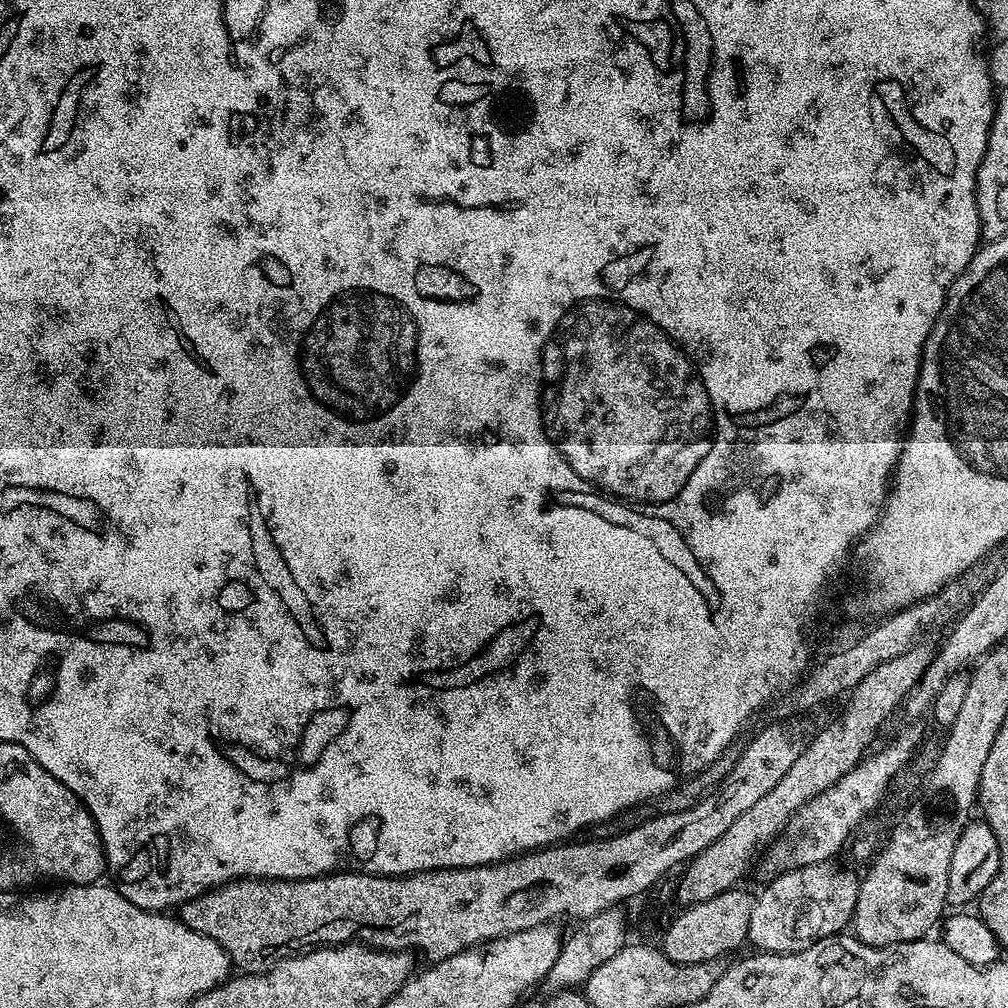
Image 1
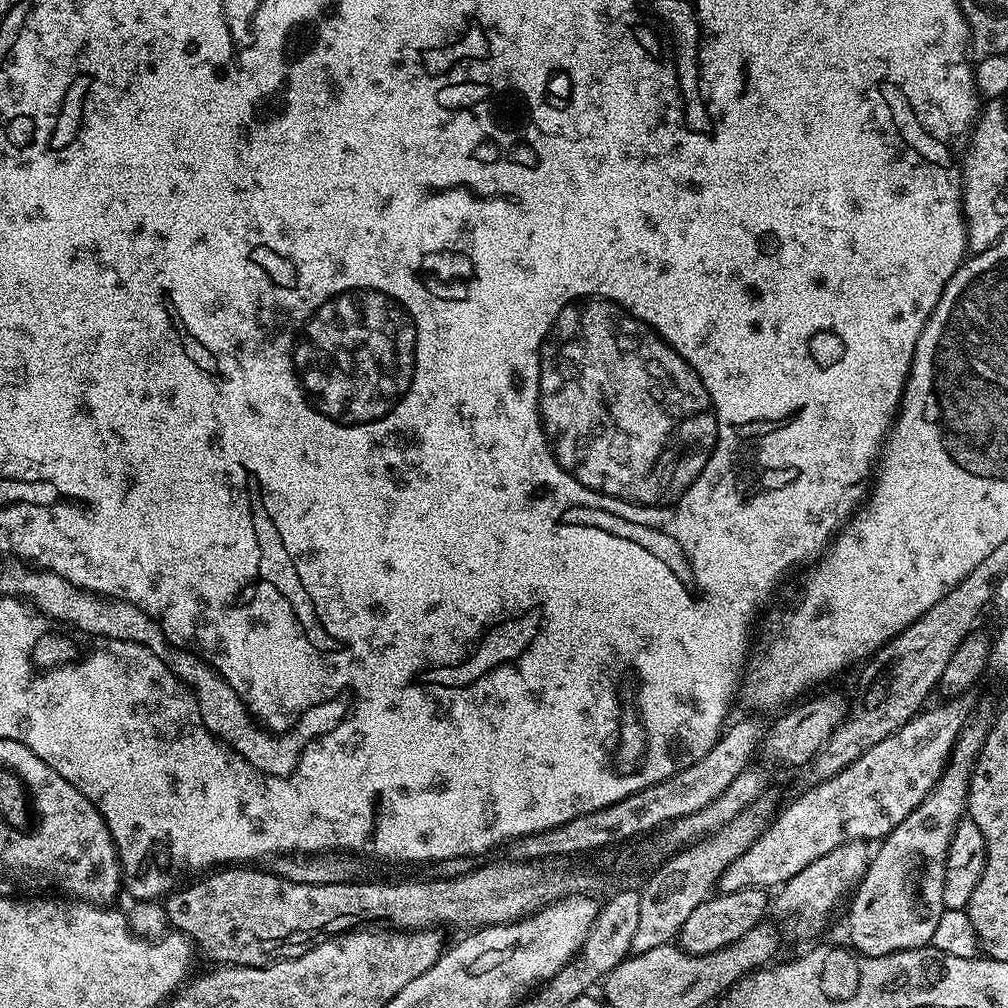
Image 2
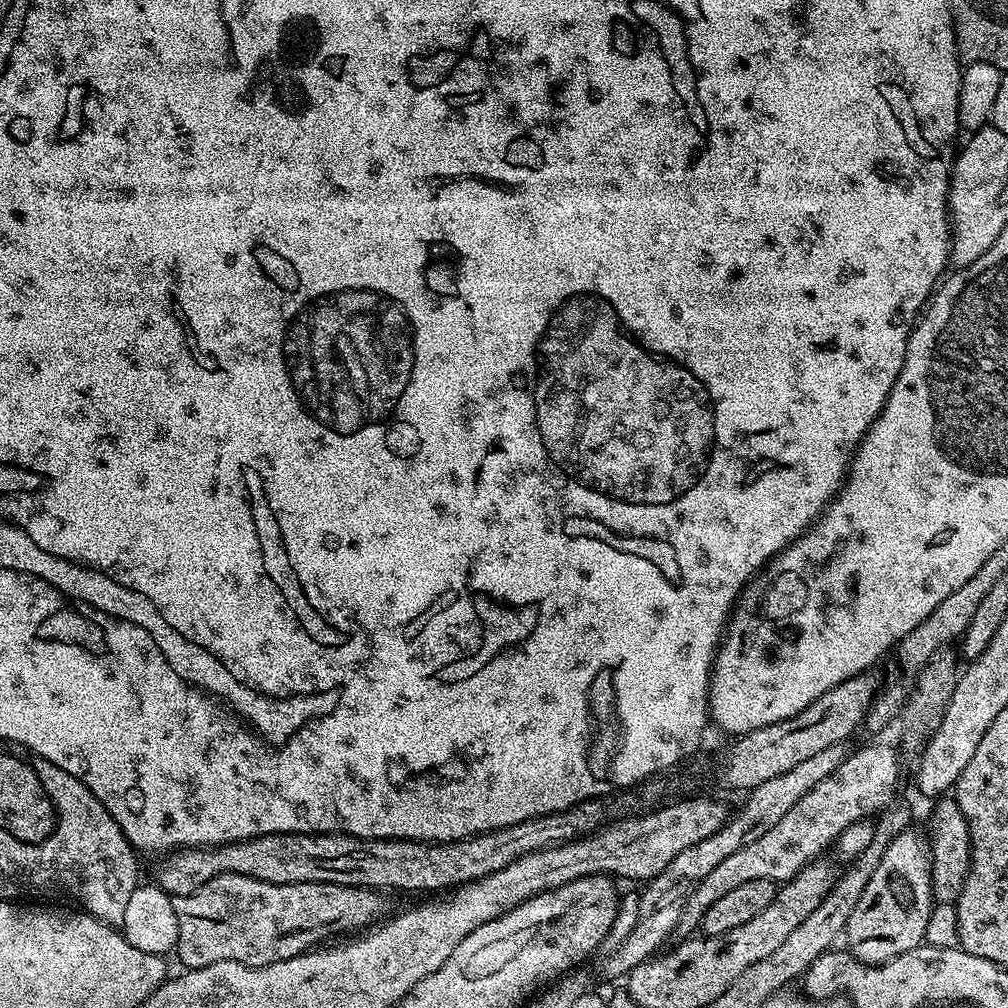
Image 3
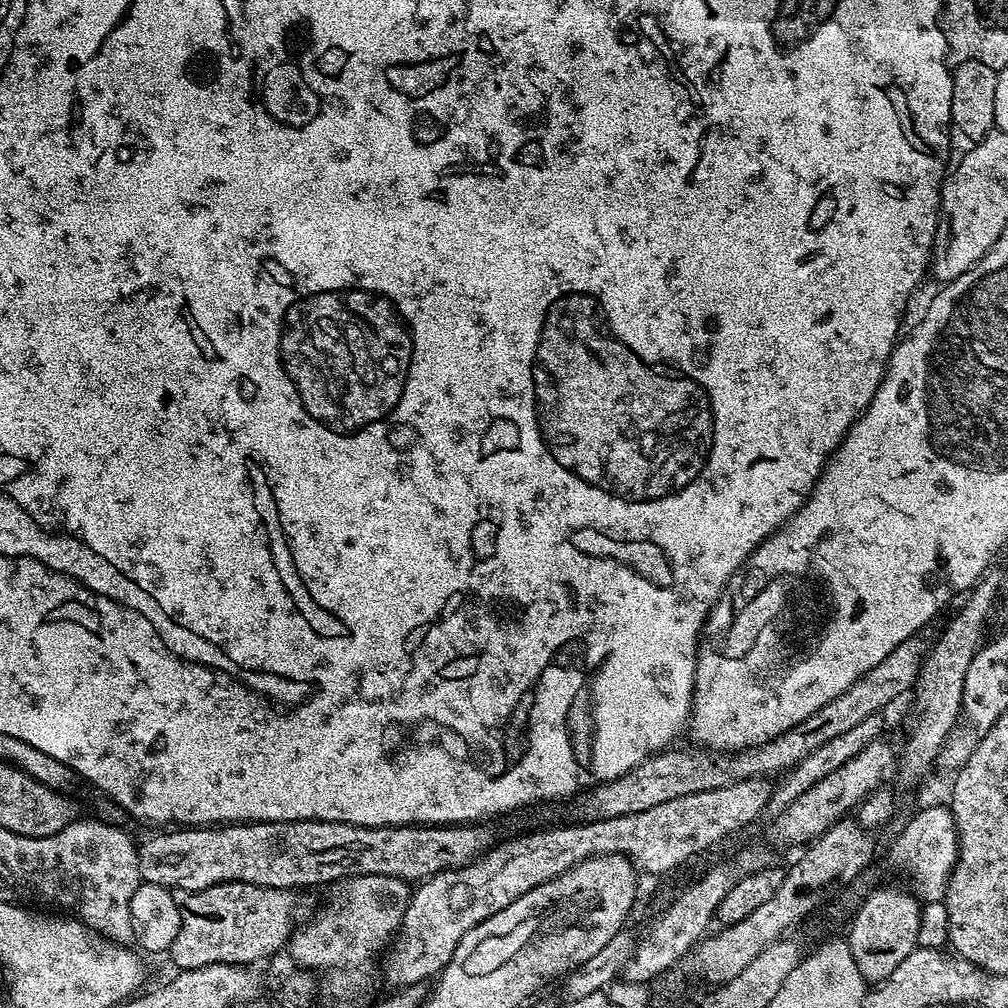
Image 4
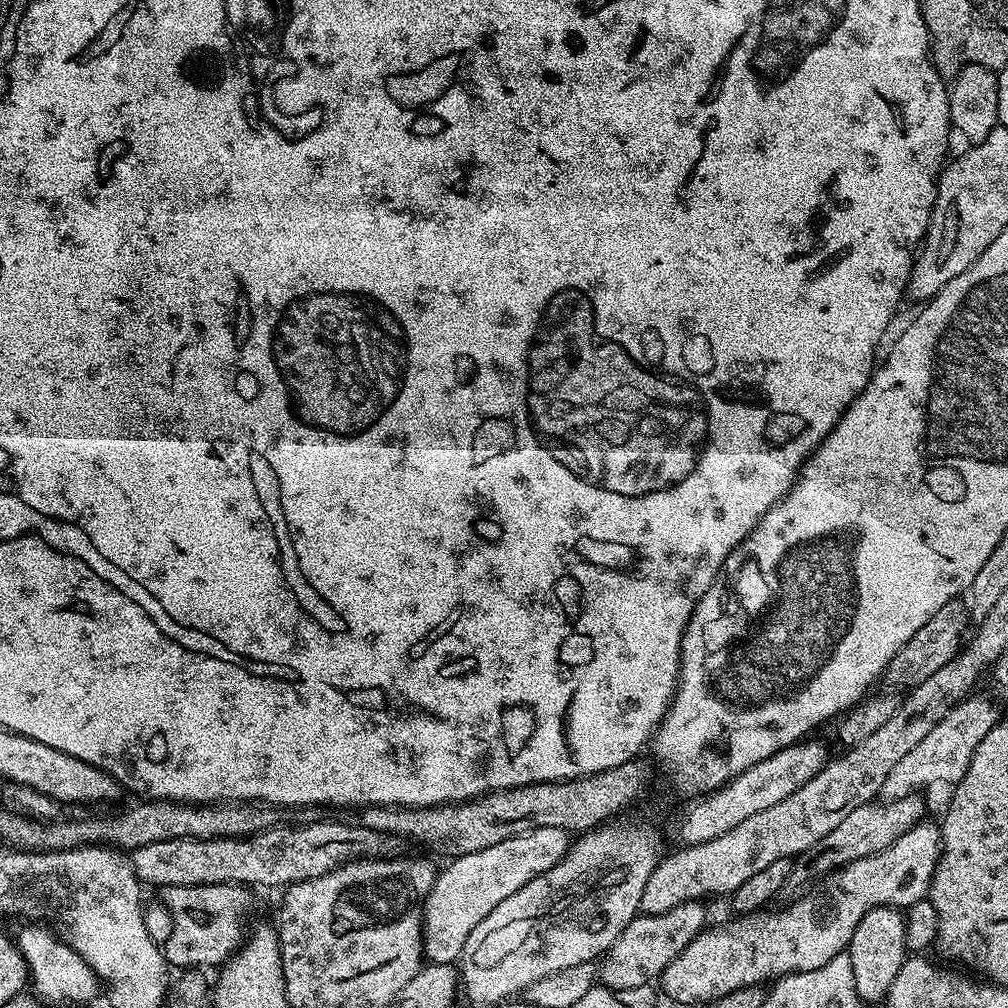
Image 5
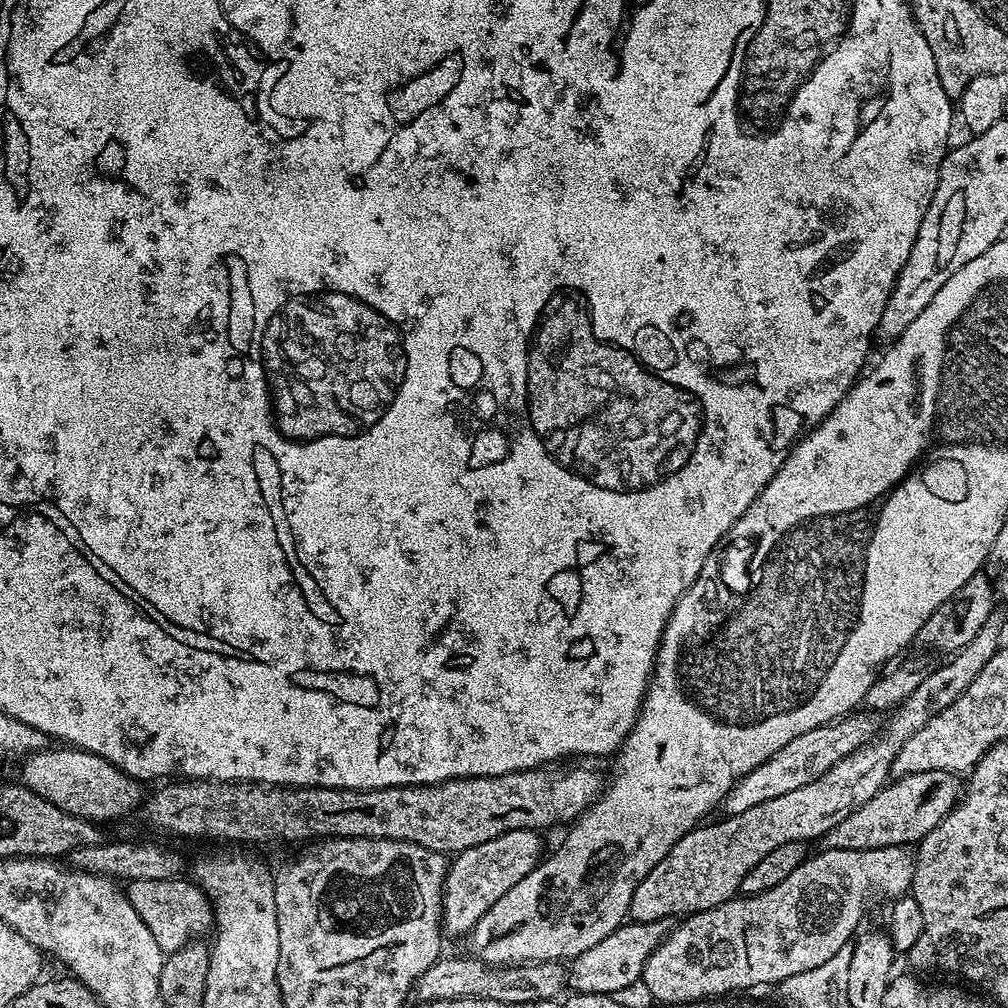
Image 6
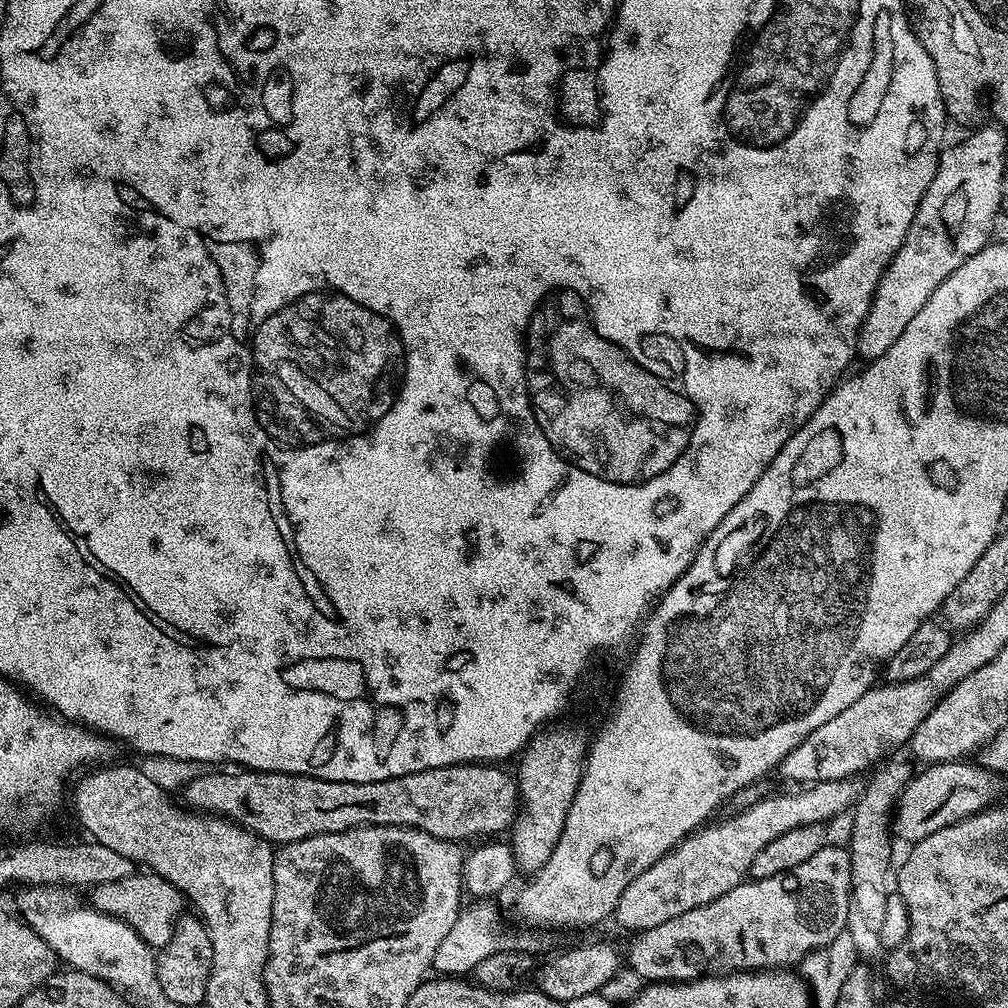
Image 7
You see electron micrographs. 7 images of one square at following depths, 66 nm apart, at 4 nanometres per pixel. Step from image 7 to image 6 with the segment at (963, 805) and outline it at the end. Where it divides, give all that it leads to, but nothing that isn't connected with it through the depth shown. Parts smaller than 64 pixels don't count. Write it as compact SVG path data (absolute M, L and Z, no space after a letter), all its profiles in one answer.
M932 770L893 779L870 802L858 806L850 818L842 818L834 830L822 837L824 848L866 850L867 848L898 848L916 846L942 818L950 814L960 802L962 780L957 773Z

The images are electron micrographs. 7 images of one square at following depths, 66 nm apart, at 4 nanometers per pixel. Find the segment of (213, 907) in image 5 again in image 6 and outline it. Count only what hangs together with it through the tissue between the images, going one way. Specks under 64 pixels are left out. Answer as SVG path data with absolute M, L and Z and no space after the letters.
M191 879L175 880L133 880L127 885L128 901L138 910L138 918L150 926L154 942L164 953L176 952L182 946L193 943L203 932L211 933L214 928L212 903L199 884Z

